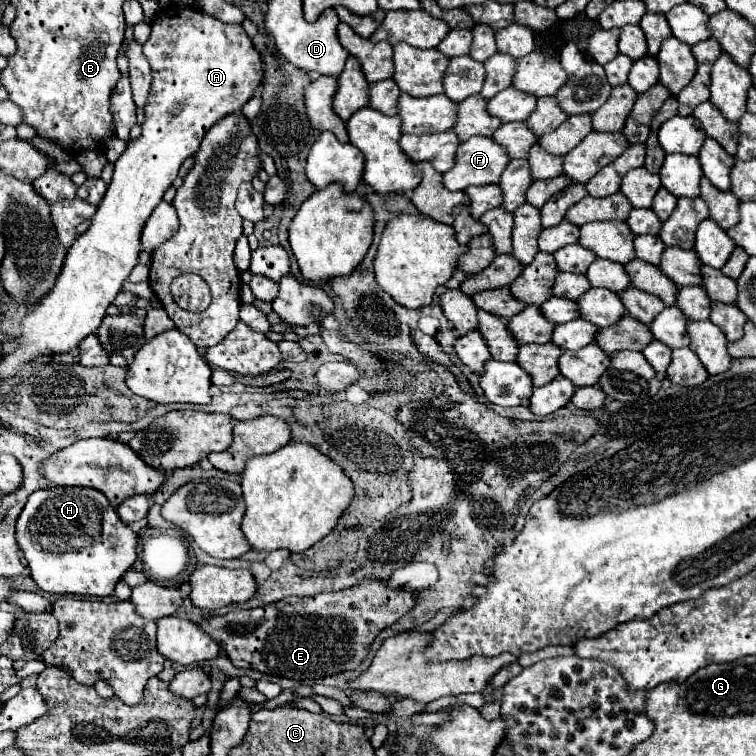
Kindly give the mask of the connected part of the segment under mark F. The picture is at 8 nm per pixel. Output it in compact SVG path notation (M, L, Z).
M473 136L459 144L453 168L443 174L443 186L455 192L469 186L497 184L505 164L509 164L509 158L495 140Z

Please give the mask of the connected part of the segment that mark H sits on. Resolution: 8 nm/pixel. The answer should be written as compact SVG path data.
M81 486L33 492L17 518L17 544L27 558L31 578L43 592L49 594L83 594L101 598L111 596L115 584L137 560L137 534L121 522L115 508L99 490Z

